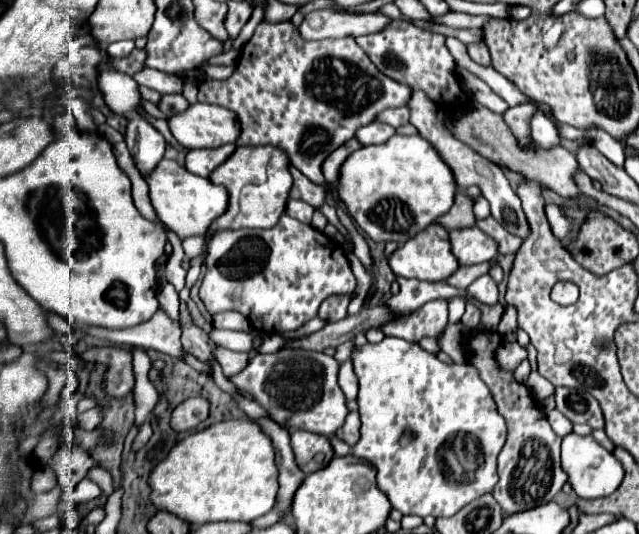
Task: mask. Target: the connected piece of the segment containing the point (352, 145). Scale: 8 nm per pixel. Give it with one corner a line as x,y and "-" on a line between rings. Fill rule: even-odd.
349,139
343,147
339,147
337,151
333,151
333,153
327,157
327,161
323,163
323,175
325,175
325,179
327,179
329,183
337,183
341,165
343,165
345,159
347,159
353,151
357,151
359,147
361,147
361,143
359,143
357,139

